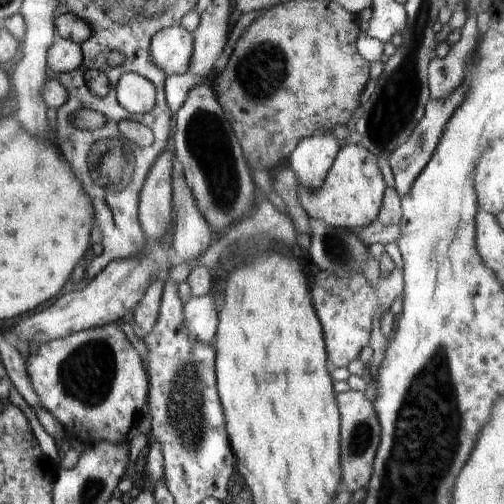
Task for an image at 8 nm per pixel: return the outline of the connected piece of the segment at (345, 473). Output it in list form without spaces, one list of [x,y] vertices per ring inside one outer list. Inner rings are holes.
[[[349,389],[336,397],[340,417],[339,456],[342,484],[347,490],[356,492],[365,488],[371,477],[373,460],[379,445],[379,422],[373,402],[366,400],[364,393]]]

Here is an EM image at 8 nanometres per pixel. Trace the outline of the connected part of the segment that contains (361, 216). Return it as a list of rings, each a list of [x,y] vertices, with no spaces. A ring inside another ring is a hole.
[[[355,139],[343,143],[318,191],[298,187],[298,199],[309,218],[323,220],[335,230],[357,230],[376,220],[381,209],[386,185],[377,163],[379,158],[366,150]]]

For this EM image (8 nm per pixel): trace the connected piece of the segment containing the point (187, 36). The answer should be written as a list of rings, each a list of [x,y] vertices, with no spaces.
[[[170,26],[152,38],[150,60],[164,72],[164,77],[187,74],[192,48],[193,36],[184,26]]]

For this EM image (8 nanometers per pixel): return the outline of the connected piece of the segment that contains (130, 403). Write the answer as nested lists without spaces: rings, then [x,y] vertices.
[[[118,323],[86,329],[42,343],[37,353],[25,362],[31,385],[41,406],[53,414],[69,437],[79,440],[85,447],[95,447],[101,442],[115,445],[122,443],[137,423],[142,407],[148,403],[149,376],[134,344],[118,328]]]

